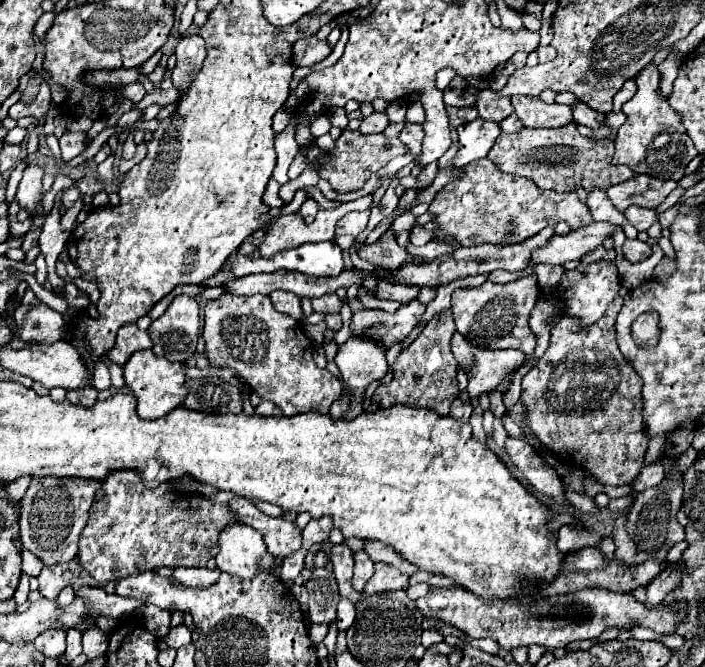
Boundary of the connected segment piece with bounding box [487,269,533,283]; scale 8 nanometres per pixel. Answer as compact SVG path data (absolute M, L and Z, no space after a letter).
M527 269L527 271L519 271L519 273L493 271L493 273L489 273L487 277L489 277L491 281L497 281L497 283L509 283L509 281L515 281L515 279L519 279L519 277L523 277L523 275L529 275L529 273L533 273L533 269Z

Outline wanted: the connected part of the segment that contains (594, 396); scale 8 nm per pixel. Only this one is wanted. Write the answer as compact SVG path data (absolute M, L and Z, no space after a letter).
M617 297L609 311L593 325L581 327L577 317L561 317L551 329L551 343L537 365L523 377L521 403L525 405L525 425L541 441L545 449L555 453L561 461L589 469L603 485L631 483L647 453L647 433L643 429L643 381L633 365L623 357L615 341L615 319L621 311L623 297Z

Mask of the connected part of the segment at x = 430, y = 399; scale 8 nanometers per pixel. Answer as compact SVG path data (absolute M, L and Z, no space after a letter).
M451 311L437 313L419 333L419 337L399 353L393 363L393 381L375 389L371 401L381 407L391 407L395 403L403 403L409 407L429 407L437 415L447 415L449 405L457 399L459 387L455 379L457 363L451 353L451 337L455 333L455 323Z

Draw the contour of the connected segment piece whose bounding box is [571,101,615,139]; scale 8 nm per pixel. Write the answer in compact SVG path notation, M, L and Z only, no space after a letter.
M575 101L573 105L571 105L571 109L573 109L573 119L579 123L579 125L587 125L587 127L593 127L595 129L595 135L591 137L591 139L601 139L601 137L615 137L615 131L607 131L605 127L603 127L603 119L605 119L605 115L603 113L597 113L597 111L593 111L591 107L587 107L585 103L581 103L581 101Z

